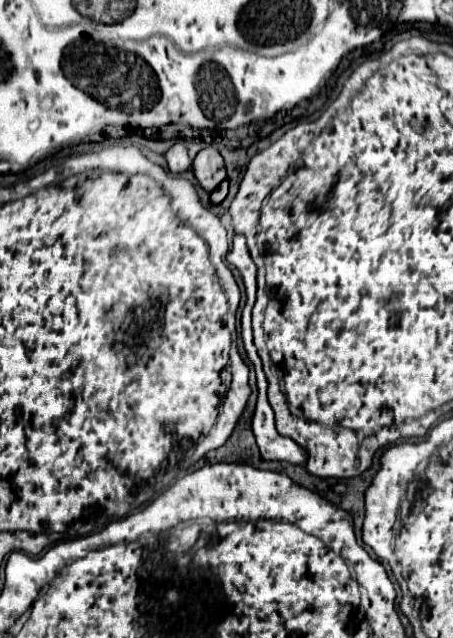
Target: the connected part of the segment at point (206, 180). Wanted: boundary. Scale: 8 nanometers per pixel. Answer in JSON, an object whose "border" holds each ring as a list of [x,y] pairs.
{"border":[[[212,146],[200,150],[192,162],[192,170],[196,180],[206,192],[212,192],[220,186],[220,182],[226,178],[226,168],[220,152]]]}

